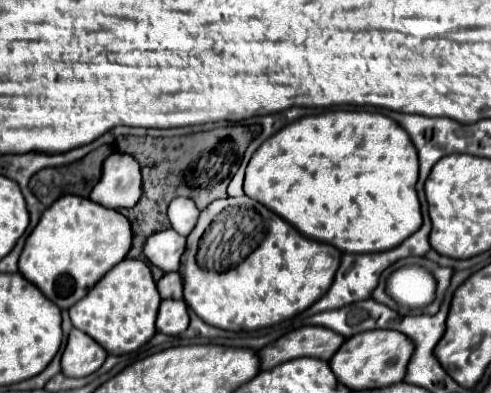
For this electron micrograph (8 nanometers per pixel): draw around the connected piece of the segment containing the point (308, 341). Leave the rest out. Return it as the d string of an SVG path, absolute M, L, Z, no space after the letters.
M301 326L297 330L287 332L279 340L271 342L263 350L259 350L261 370L271 370L287 360L303 358L303 356L329 360L343 342L345 338L329 328Z

